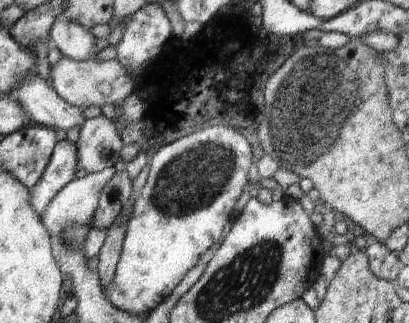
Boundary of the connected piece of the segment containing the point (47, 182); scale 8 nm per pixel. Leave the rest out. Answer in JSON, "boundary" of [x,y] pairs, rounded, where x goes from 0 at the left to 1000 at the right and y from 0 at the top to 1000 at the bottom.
{"boundary":[[[166,430],[142,437],[98,567],[73,588],[73,635],[88,653],[88,666],[108,666],[117,628],[137,610],[142,591],[186,554],[191,526],[186,440]]]}

